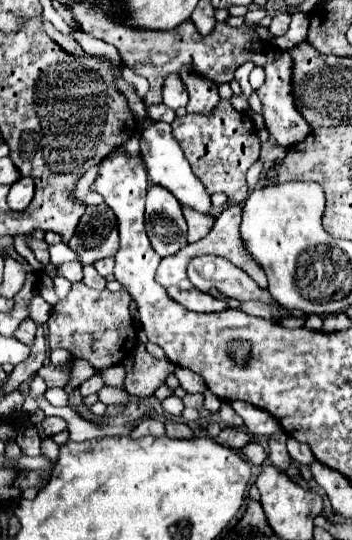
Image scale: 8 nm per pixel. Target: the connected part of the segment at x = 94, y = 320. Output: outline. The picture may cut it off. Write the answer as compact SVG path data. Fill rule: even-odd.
M73 283L73 289L51 311L47 321L49 349L67 349L77 359L87 359L97 371L117 365L137 347L137 331L133 331L133 317L129 311L131 295L121 291L97 291L85 283Z

